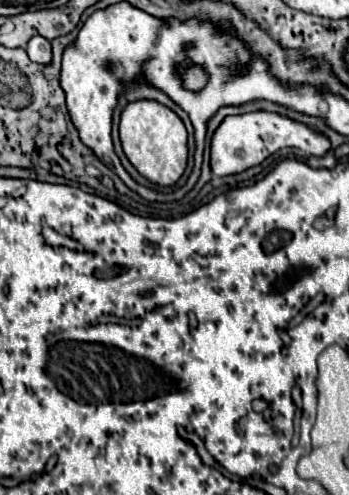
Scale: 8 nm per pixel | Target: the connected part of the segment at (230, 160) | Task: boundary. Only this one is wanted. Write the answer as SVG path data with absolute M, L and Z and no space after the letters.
M251 111L243 115L229 115L221 121L217 131L211 139L211 171L215 175L233 175L241 173L253 165L259 165L263 159L267 159L271 153L283 149L283 147L297 147L311 155L325 155L331 149L329 139L311 129L305 123L299 123L291 117L285 117L281 113L273 111Z

